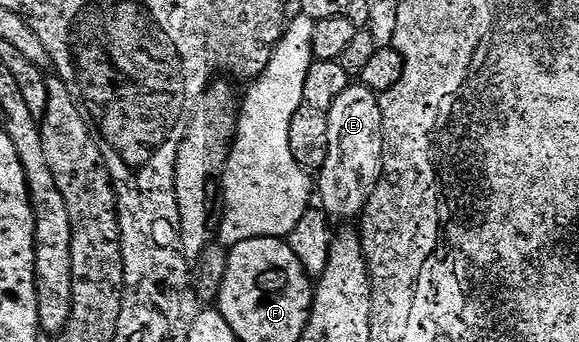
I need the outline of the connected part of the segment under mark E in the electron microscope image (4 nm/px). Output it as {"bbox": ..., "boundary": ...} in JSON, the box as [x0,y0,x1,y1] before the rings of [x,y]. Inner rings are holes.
{"bbox":[318,84,384,219],"boundary":[[[349,84],[330,108],[326,164],[318,172],[318,202],[329,219],[359,219],[383,167],[384,117],[379,97],[370,88]]]}

